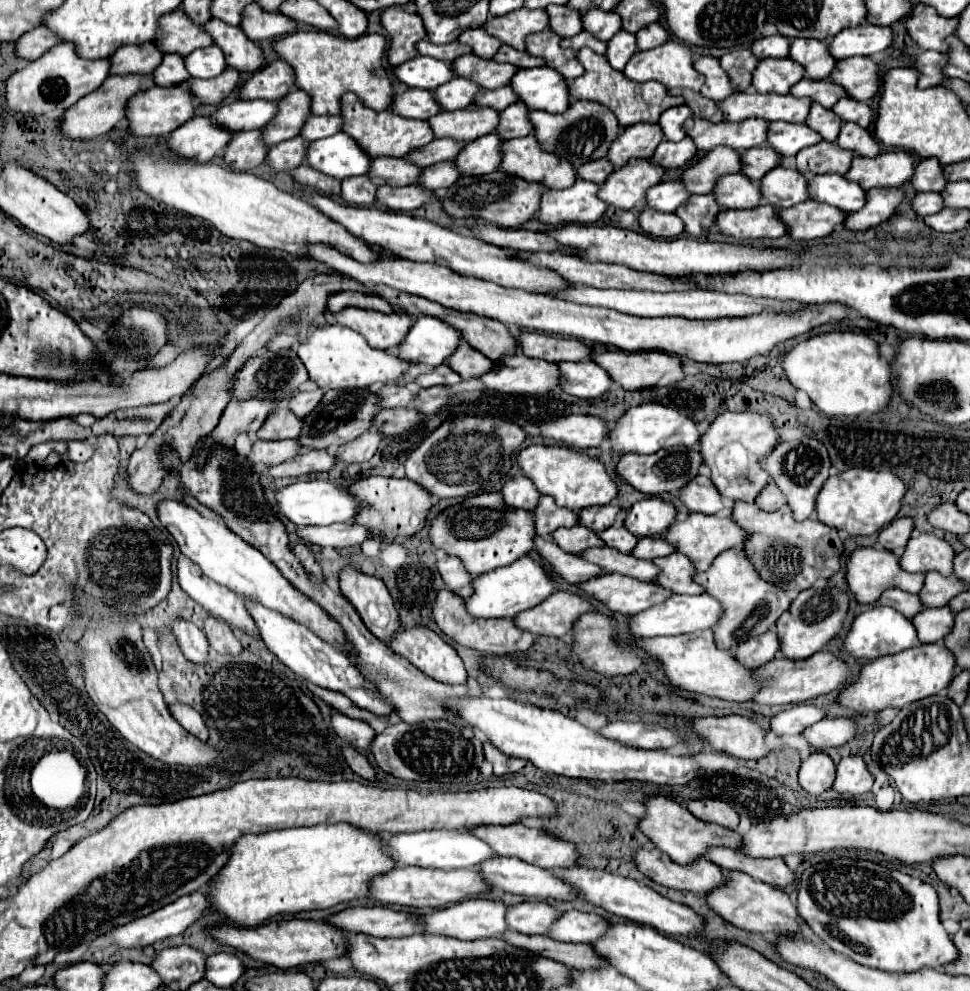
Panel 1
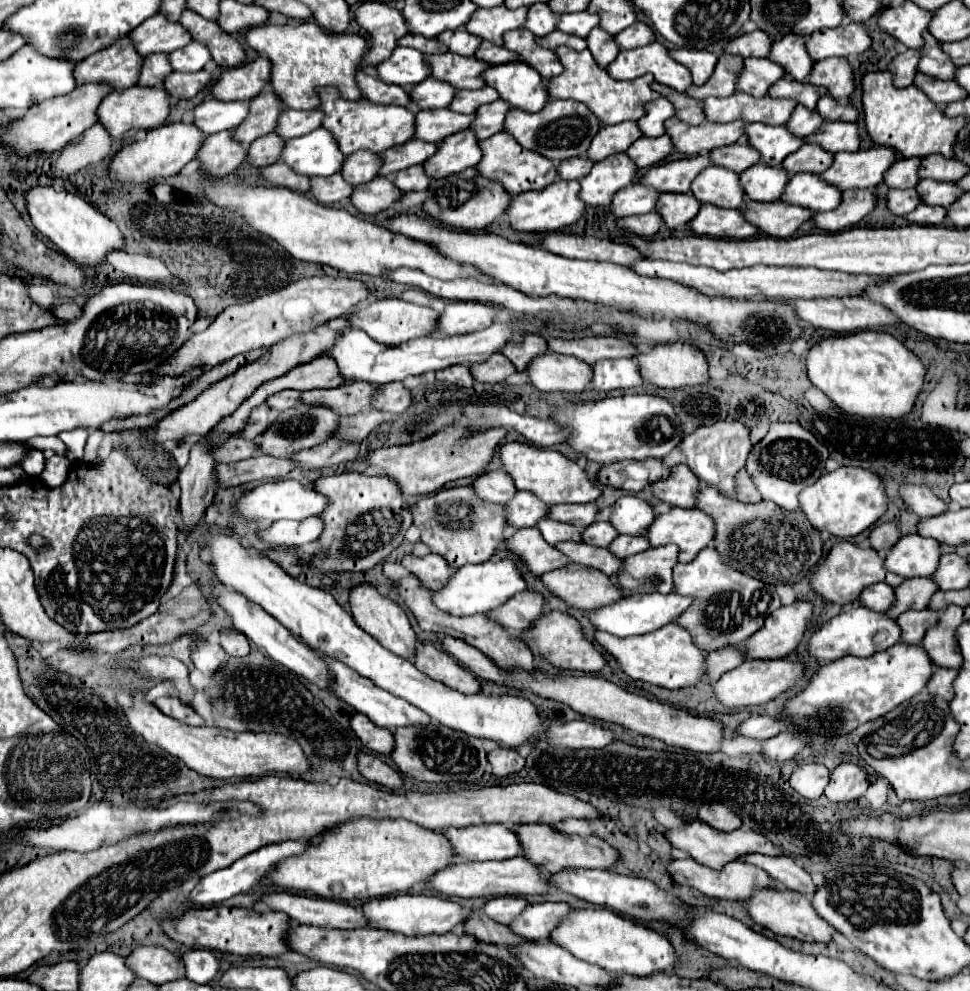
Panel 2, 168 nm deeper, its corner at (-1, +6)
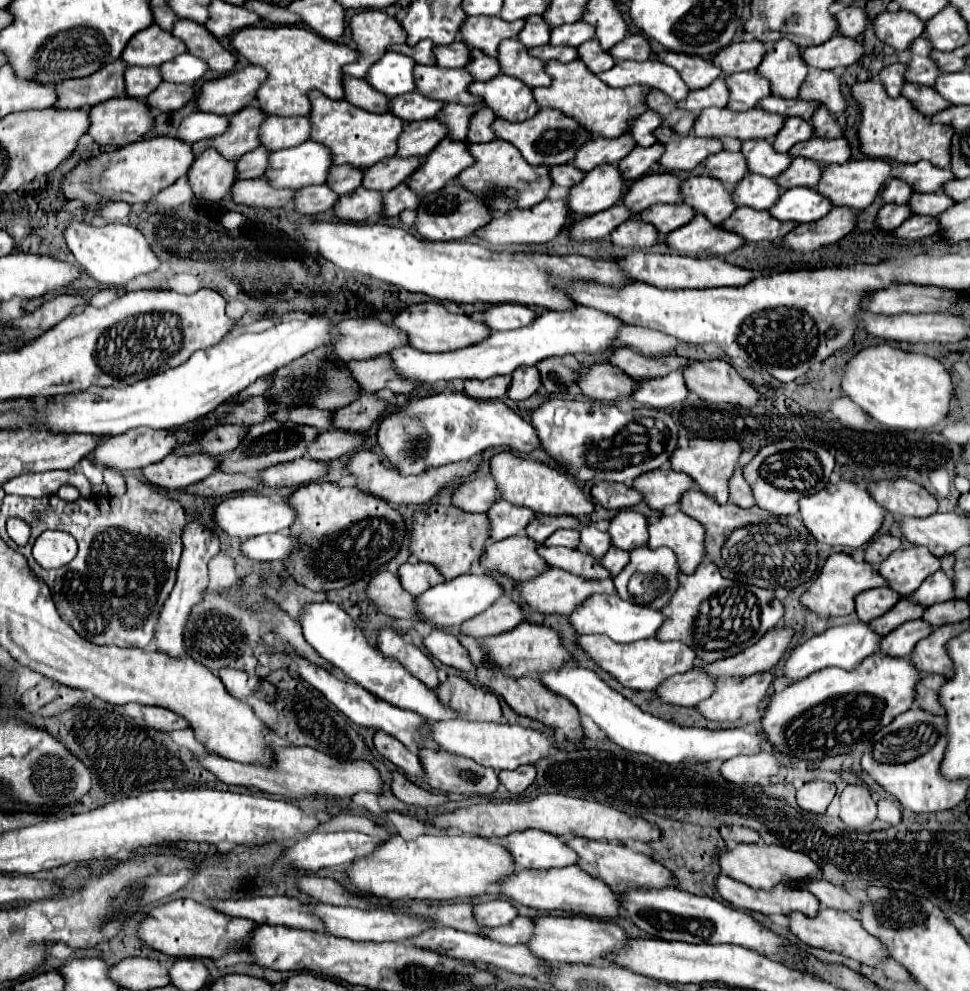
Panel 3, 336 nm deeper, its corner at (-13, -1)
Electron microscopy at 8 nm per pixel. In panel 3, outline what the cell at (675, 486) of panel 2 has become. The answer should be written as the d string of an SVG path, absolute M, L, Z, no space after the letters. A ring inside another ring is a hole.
M664 467L658 471L650 471L650 475L640 475L632 485L644 495L646 503L652 509L662 511L666 505L678 505L682 495L690 491L696 483L686 473Z

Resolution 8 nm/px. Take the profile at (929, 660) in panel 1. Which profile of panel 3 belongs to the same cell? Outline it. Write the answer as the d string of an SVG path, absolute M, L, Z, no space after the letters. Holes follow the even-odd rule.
M882 653L870 655L854 671L828 667L774 693L762 717L762 727L774 749L784 755L818 761L826 755L850 753L852 745L872 739L876 731L914 705L918 679L922 679L922 673L910 659Z

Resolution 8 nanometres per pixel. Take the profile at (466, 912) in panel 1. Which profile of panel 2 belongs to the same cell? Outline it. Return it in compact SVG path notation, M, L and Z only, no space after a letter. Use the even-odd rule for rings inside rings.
M400 894L392 898L374 898L362 904L366 912L366 920L370 928L400 932L406 936L422 936L422 934L446 934L454 928L460 928L462 922L468 918L468 910L452 900L444 900L438 896L424 896L424 894Z

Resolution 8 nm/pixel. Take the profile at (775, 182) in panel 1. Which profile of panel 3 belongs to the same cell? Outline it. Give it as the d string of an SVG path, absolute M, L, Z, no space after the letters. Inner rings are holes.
M748 173L734 189L734 201L740 207L752 207L752 209L770 209L778 197L780 187L774 179L766 179L764 175Z

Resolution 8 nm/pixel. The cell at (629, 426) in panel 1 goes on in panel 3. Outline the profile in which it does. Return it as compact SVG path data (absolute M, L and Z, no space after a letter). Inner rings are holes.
M550 399L532 413L530 423L542 447L578 481L632 483L648 471L666 467L678 449L678 425L662 409L640 407L626 413L600 401Z

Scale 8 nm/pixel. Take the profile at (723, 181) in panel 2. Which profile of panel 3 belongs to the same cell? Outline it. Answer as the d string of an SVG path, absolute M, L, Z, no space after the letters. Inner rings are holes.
M690 177L682 181L682 195L686 205L718 225L724 223L732 211L736 211L730 187L714 177Z

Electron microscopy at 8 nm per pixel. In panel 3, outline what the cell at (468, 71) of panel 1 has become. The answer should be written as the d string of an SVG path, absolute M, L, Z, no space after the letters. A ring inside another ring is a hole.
M418 65L418 91L432 99L446 99L446 103L478 103L480 97L472 97L468 91L474 81L466 69L446 69L438 65Z

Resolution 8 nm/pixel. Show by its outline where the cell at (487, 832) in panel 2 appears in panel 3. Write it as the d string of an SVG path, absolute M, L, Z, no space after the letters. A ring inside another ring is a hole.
M516 831L502 837L500 843L522 869L552 869L576 863L574 851L570 851L560 837L546 831Z

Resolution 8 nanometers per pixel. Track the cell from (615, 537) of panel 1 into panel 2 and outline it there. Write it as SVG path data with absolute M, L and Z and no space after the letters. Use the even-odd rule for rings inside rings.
M594 522L594 524L590 524L590 528L582 530L582 540L592 546L606 548L606 544L610 544L616 536L618 536L618 532L610 522Z

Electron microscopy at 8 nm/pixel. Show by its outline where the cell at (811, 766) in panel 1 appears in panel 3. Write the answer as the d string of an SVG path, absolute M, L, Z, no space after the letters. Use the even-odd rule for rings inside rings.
M810 781L798 789L798 805L810 813L824 813L836 795L836 785L826 781Z

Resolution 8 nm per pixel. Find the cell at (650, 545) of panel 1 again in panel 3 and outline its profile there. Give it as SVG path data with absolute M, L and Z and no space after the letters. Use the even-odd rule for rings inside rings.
M612 547L612 549L600 559L600 563L602 563L608 571L614 571L614 575L618 575L618 573L630 563L630 553L624 551L624 549Z

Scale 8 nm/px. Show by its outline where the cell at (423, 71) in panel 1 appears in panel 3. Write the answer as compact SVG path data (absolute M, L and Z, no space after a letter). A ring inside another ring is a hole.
M388 51L378 63L374 63L370 75L366 75L366 81L388 97L404 95L416 89L414 65L414 59L408 55Z

